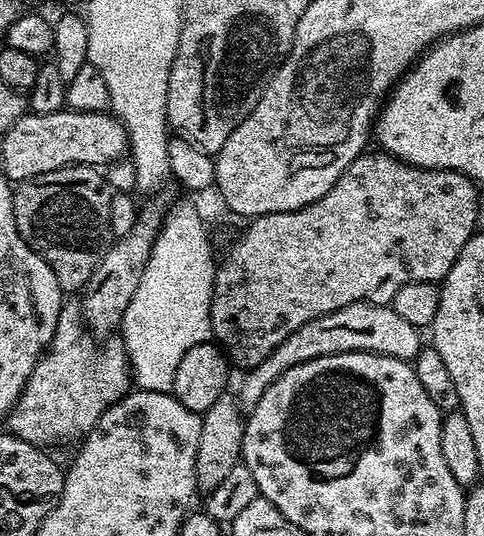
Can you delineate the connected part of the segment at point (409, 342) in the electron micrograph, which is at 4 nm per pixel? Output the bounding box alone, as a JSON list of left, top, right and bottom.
[238,301,422,410]

